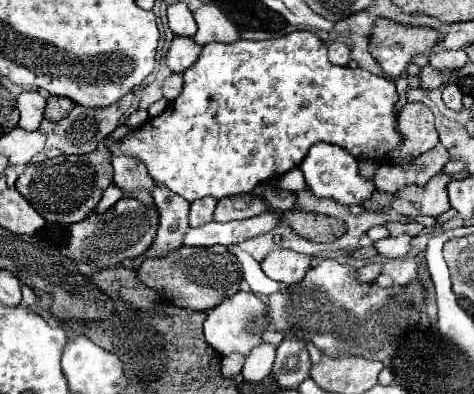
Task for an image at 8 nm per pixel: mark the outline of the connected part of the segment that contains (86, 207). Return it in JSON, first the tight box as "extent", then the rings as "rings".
{"extent":[16,142,112,224],"rings":[[[104,142],[84,156],[58,156],[38,164],[28,164],[16,180],[16,190],[52,224],[74,224],[84,220],[100,202],[104,188],[112,184],[112,164]]]}

